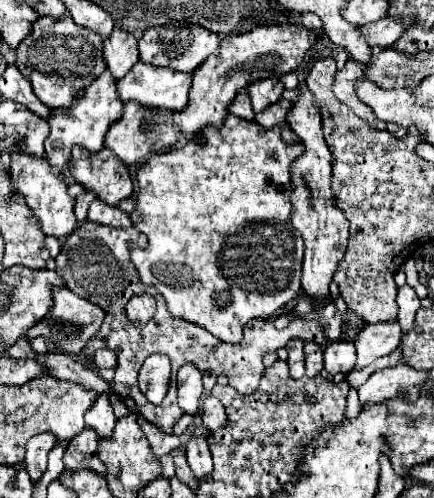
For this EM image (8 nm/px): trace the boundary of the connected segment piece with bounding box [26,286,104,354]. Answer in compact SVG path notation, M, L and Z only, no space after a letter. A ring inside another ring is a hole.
M54 286L52 292L54 292L52 308L48 310L48 314L32 330L26 332L26 336L28 338L42 336L46 340L48 348L54 348L54 350L64 352L64 354L80 352L88 344L88 338L92 338L94 332L98 330L98 326L100 326L100 322L104 318L104 312L102 312L102 308L98 308L98 306L90 304L88 300L76 296L74 292L70 292L64 286Z

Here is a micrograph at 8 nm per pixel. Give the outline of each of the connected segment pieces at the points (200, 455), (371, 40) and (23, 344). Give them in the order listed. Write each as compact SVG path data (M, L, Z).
M190 438L186 444L188 466L198 482L202 482L212 472L212 456L206 444L206 438Z
M382 18L382 20L374 22L374 24L362 26L361 32L366 42L372 48L374 46L378 46L378 48L390 48L412 22L414 22L412 18L404 18L400 22L396 22L394 18Z
M20 336L20 338L16 340L16 344L12 344L12 346L8 348L8 354L14 356L14 358L36 358L36 356L38 356L38 354L32 350L30 342L26 340L26 336Z

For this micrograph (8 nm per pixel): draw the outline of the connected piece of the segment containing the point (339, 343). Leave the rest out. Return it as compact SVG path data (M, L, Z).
M332 340L324 346L324 368L334 376L352 370L356 364L354 344L348 340Z

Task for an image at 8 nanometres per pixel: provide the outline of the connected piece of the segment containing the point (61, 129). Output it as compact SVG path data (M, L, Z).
M108 70L102 72L102 76L98 76L88 88L82 88L82 92L78 92L72 100L72 104L68 108L56 108L50 112L48 116L48 124L50 124L50 136L44 142L46 148L46 160L50 164L50 170L54 174L62 174L64 166L70 160L70 150L74 146L82 146L88 152L100 152L104 148L104 134L108 132L110 124L114 120L118 120L118 116L122 116L122 100L118 98L116 92L116 80L110 76Z

